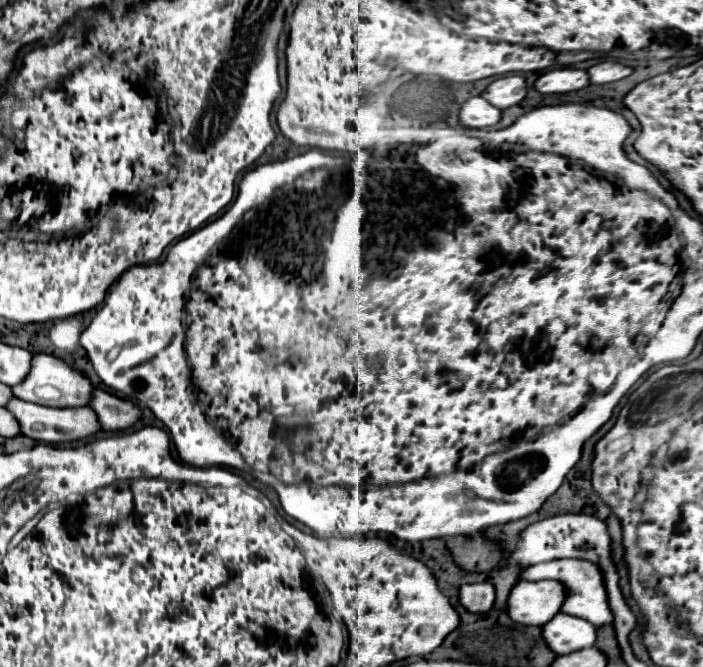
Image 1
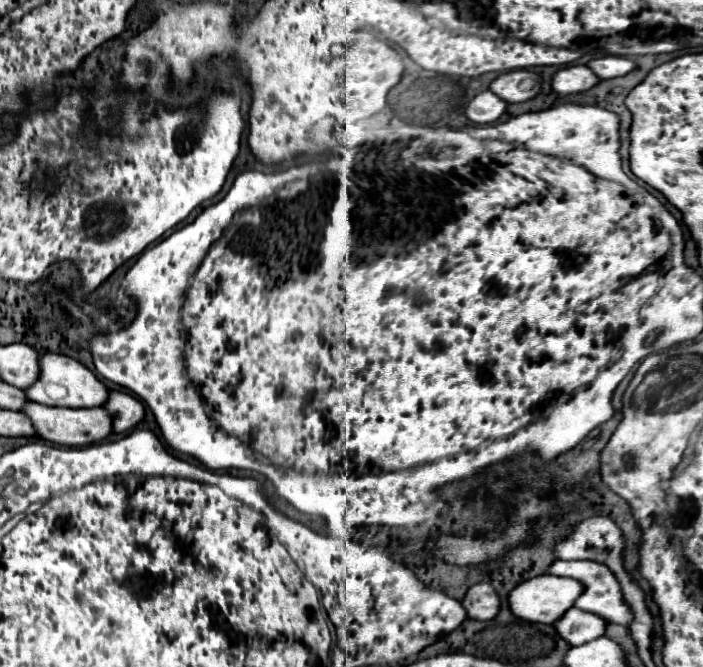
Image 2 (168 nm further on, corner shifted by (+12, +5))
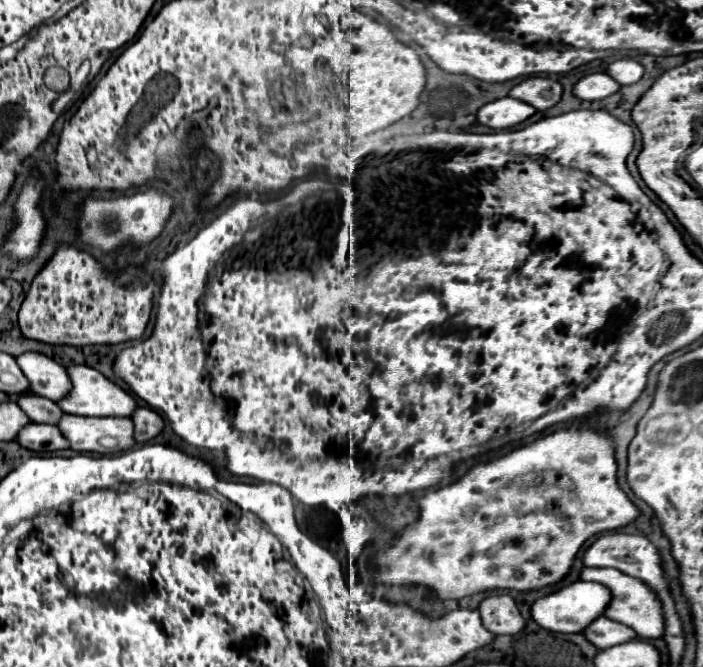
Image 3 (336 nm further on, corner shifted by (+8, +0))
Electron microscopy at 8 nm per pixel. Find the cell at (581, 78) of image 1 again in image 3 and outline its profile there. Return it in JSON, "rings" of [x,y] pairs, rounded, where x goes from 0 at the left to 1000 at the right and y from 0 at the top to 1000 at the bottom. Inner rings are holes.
{"rings":[[[842,109],[817,127],[817,142],[834,151],[848,151],[873,142],[879,133],[882,127],[865,109]]]}

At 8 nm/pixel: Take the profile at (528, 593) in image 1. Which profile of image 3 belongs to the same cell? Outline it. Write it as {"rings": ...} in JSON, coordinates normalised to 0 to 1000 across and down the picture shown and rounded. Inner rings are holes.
{"rings":[[[819,871],[808,880],[799,880],[791,889],[782,889],[765,901],[760,901],[757,907],[757,928],[780,943],[780,946],[791,946],[791,949],[828,949],[842,931],[848,931],[851,925],[859,922],[865,904],[871,901],[871,889],[865,880],[853,877],[853,874],[836,874],[836,871]]]}

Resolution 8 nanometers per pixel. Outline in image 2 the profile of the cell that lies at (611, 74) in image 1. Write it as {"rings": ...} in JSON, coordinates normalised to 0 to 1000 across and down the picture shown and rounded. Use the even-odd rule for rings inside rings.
{"rings":[[[859,84],[859,87],[851,87],[851,90],[839,90],[839,93],[836,93],[836,102],[839,102],[853,120],[862,120],[862,117],[879,117],[879,114],[893,111],[896,105],[905,102],[905,96],[902,96],[896,87]]]}

